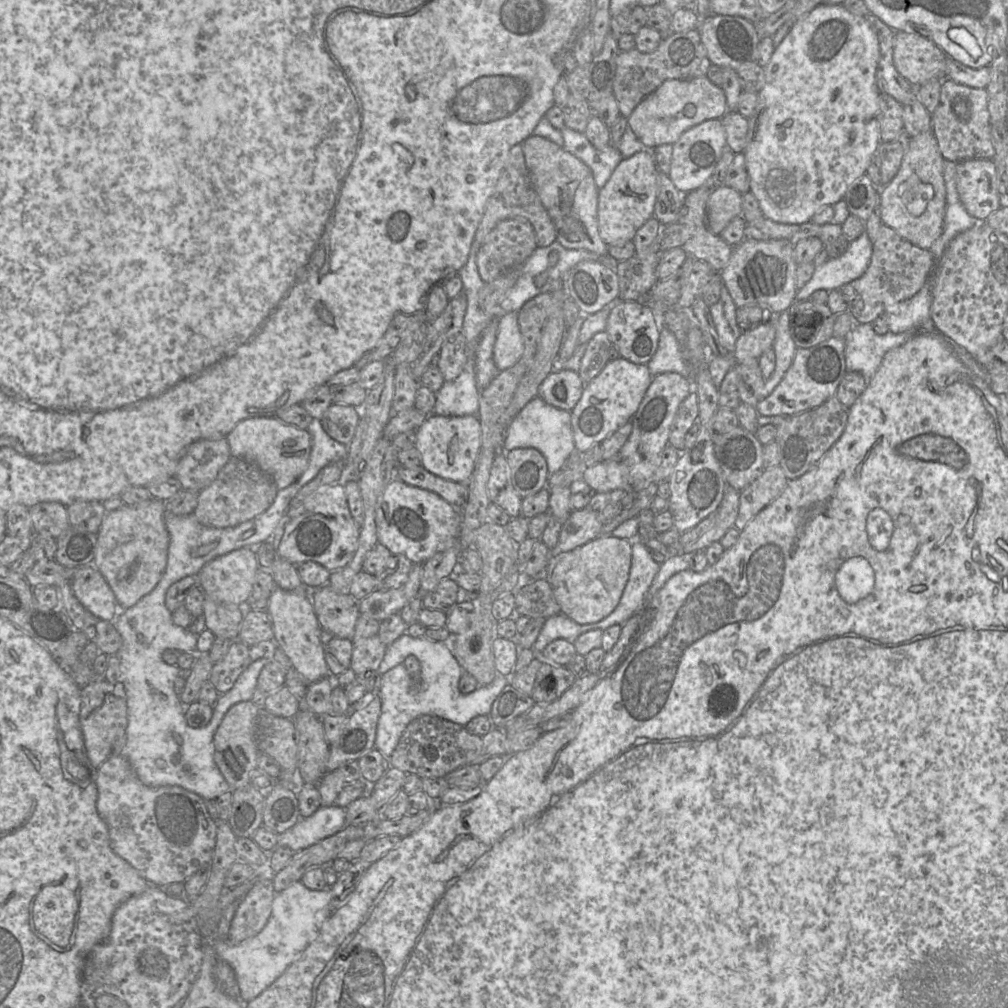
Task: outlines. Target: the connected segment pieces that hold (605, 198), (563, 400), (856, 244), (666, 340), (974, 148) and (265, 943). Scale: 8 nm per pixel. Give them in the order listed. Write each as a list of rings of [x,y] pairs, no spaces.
[[[643,149],[624,158],[615,168],[607,183],[598,190],[598,230],[601,239],[609,245],[634,238],[637,230],[654,217],[657,194],[658,168],[652,152]]]
[[[562,369],[551,372],[538,389],[538,396],[547,404],[571,411],[580,400],[585,383],[577,372]]]
[[[865,231],[856,240],[849,242],[849,246],[843,255],[838,258],[828,258],[823,265],[815,267],[811,279],[801,289],[797,290],[796,300],[806,300],[816,290],[840,289],[849,282],[860,278],[869,266],[872,251],[872,242]]]
[[[664,325],[659,331],[657,350],[646,365],[653,377],[662,373],[675,372],[693,383],[693,369],[685,361],[681,345],[675,335]]]
[[[950,79],[942,80],[940,101],[931,114],[932,132],[944,159],[959,163],[969,159],[991,159],[995,155],[988,110],[988,94],[985,89],[958,84]]]
[[[297,881],[275,894],[268,922],[256,936],[239,944],[215,938],[211,945],[218,958],[227,962],[234,970],[240,990],[239,1000],[243,1003],[252,1001],[277,980],[311,943],[331,911],[330,889],[311,890]]]

